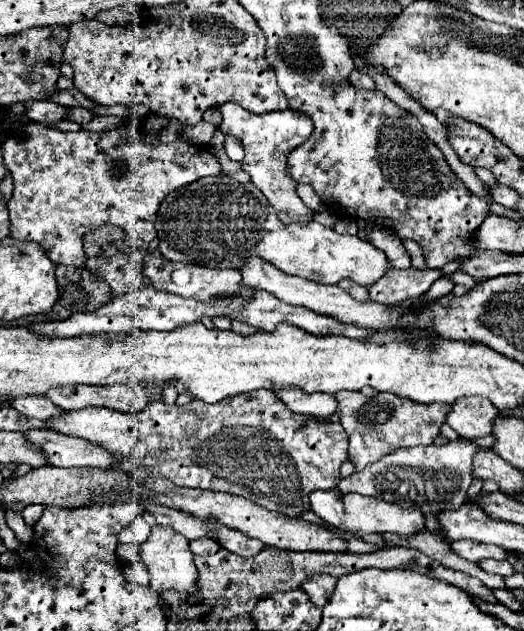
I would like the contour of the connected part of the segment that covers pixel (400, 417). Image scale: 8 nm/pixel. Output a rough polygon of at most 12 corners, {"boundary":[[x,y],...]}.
{"boundary":[[336,392],[358,472],[432,444],[448,404]]}

